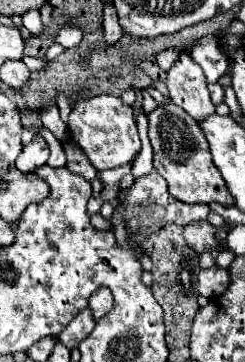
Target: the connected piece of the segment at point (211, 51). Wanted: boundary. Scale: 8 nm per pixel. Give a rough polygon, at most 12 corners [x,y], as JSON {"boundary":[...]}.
{"boundary":[[216,35],[200,37],[190,51],[208,83],[228,71]]}

